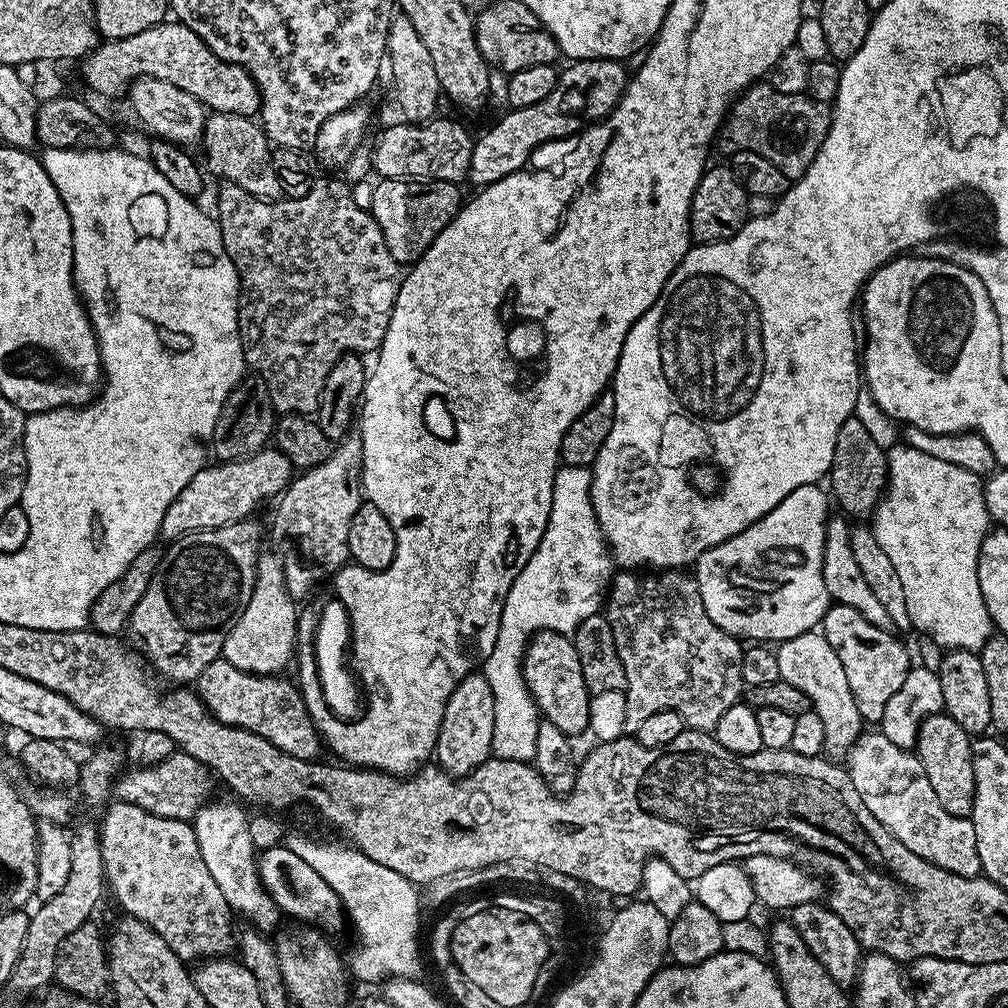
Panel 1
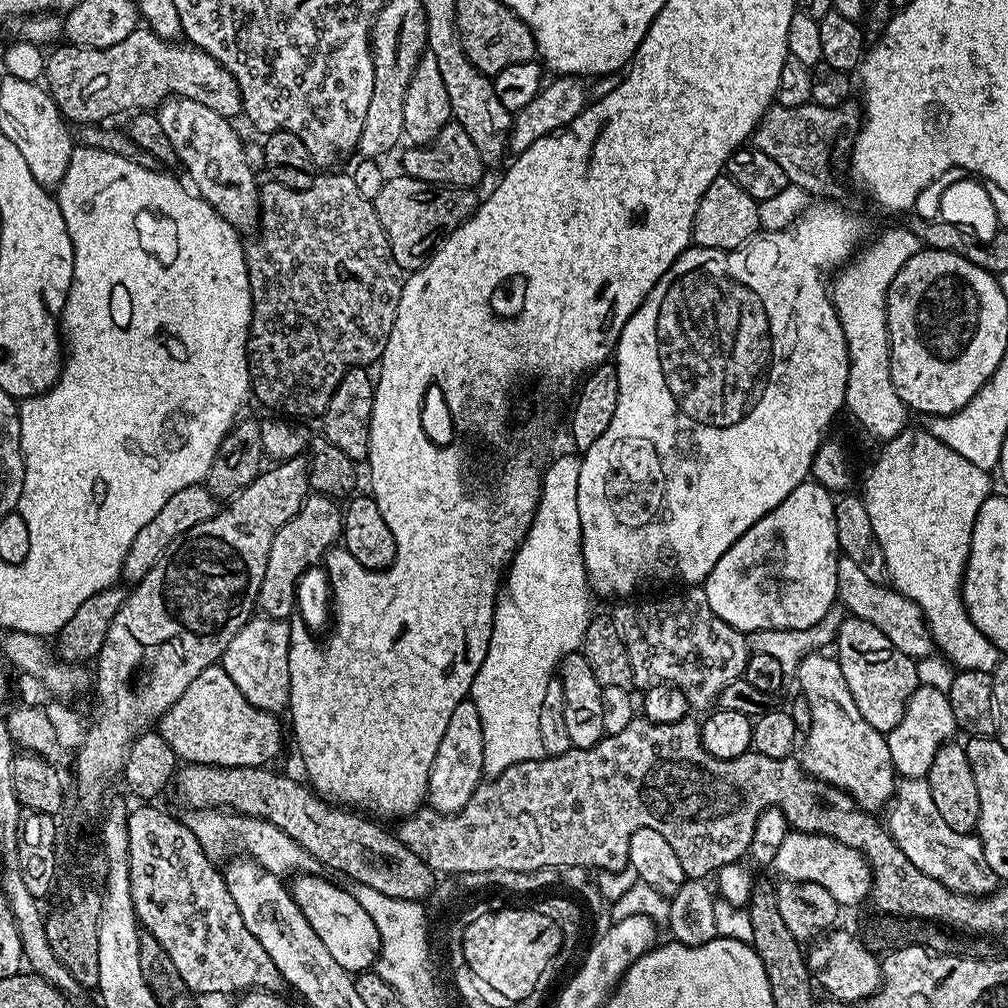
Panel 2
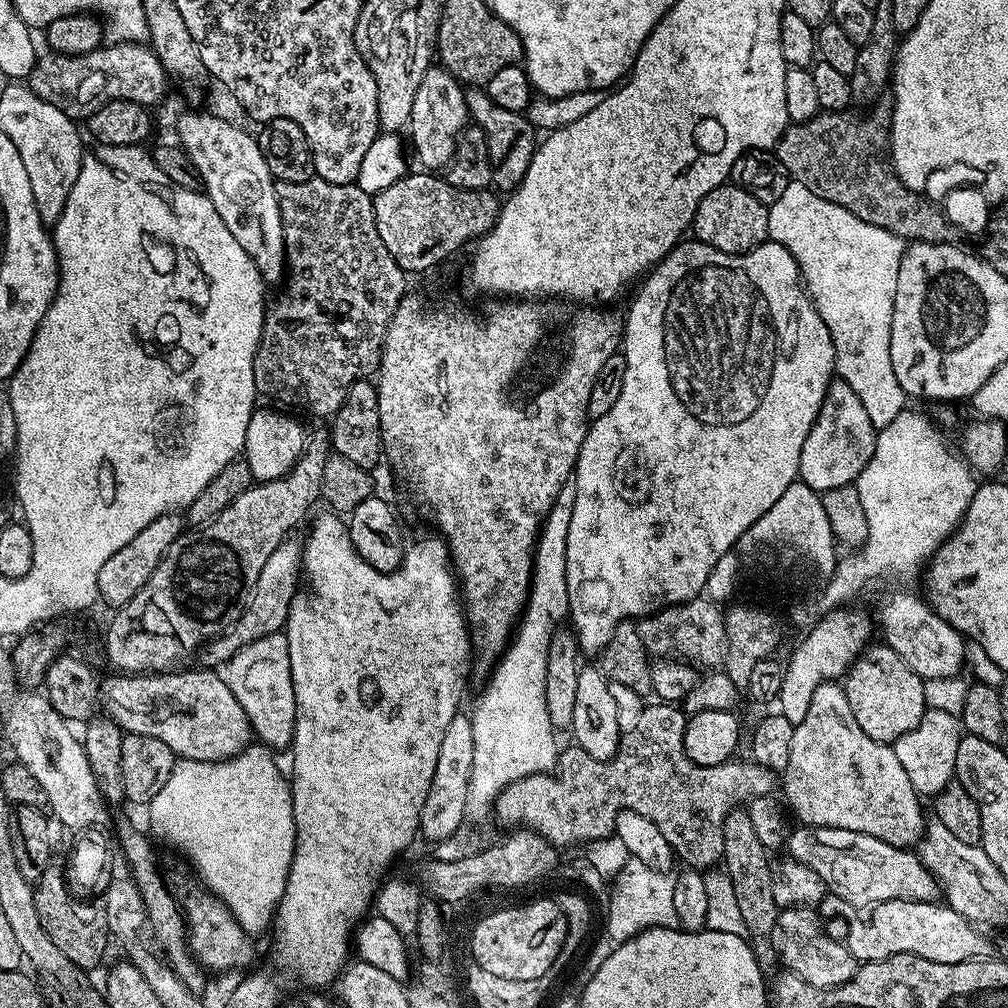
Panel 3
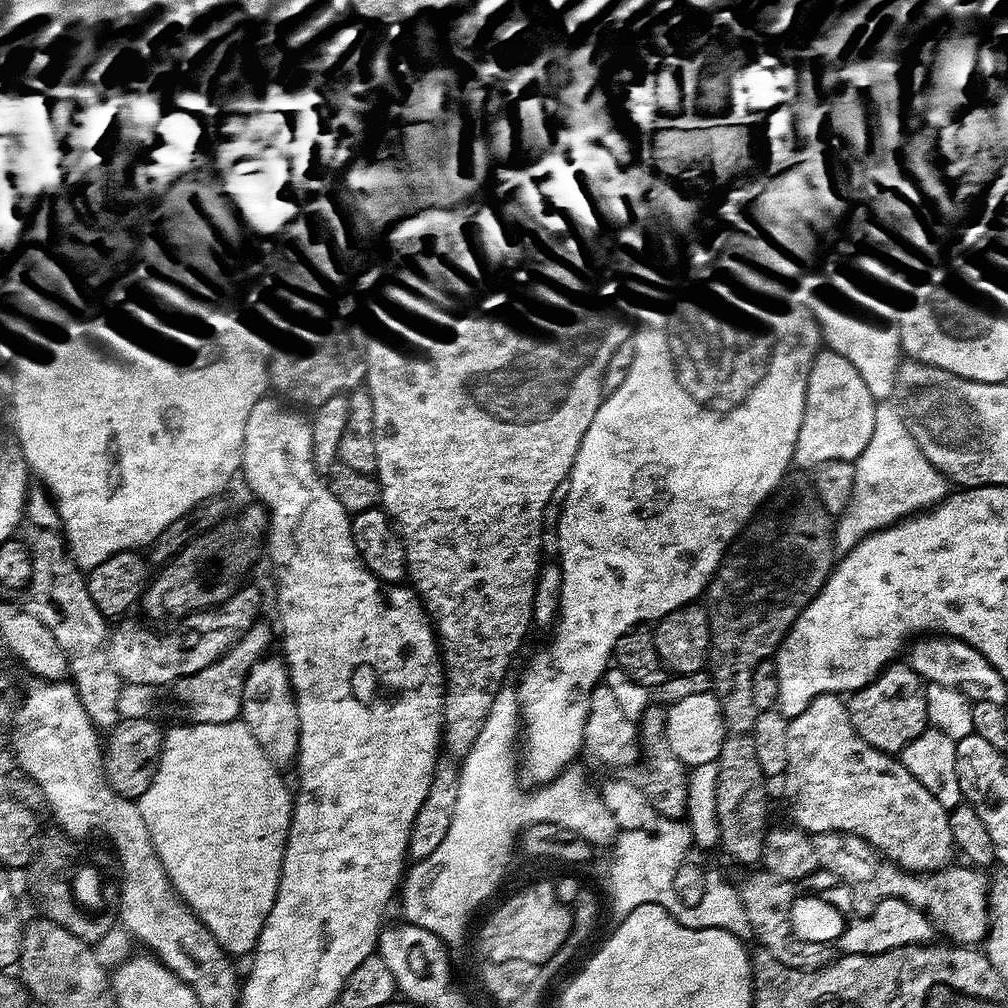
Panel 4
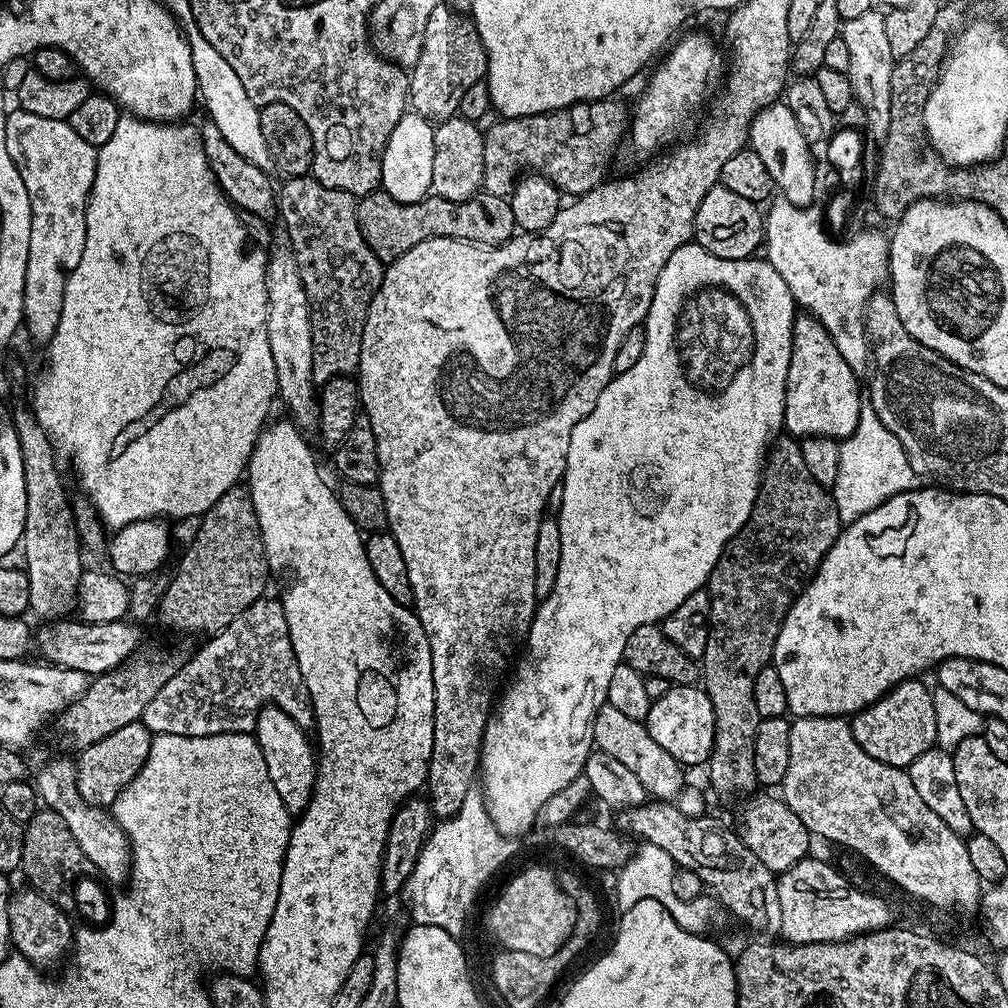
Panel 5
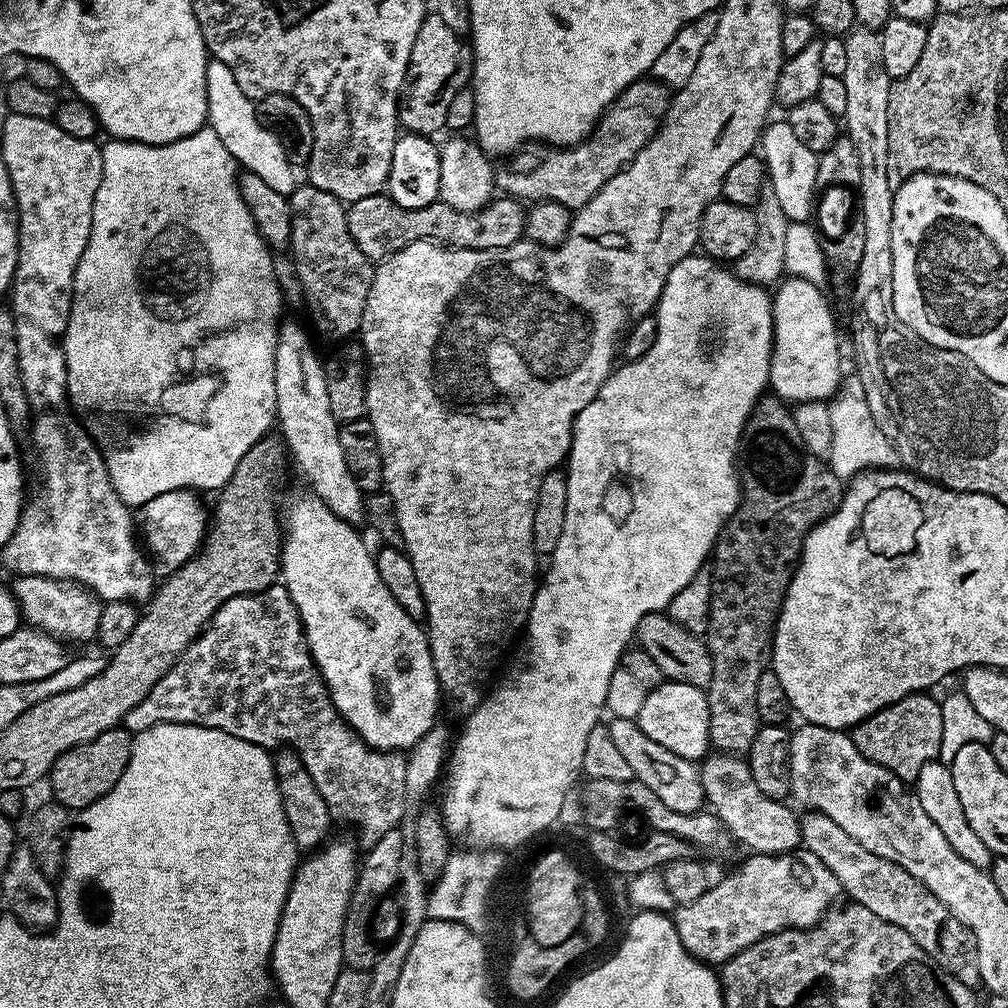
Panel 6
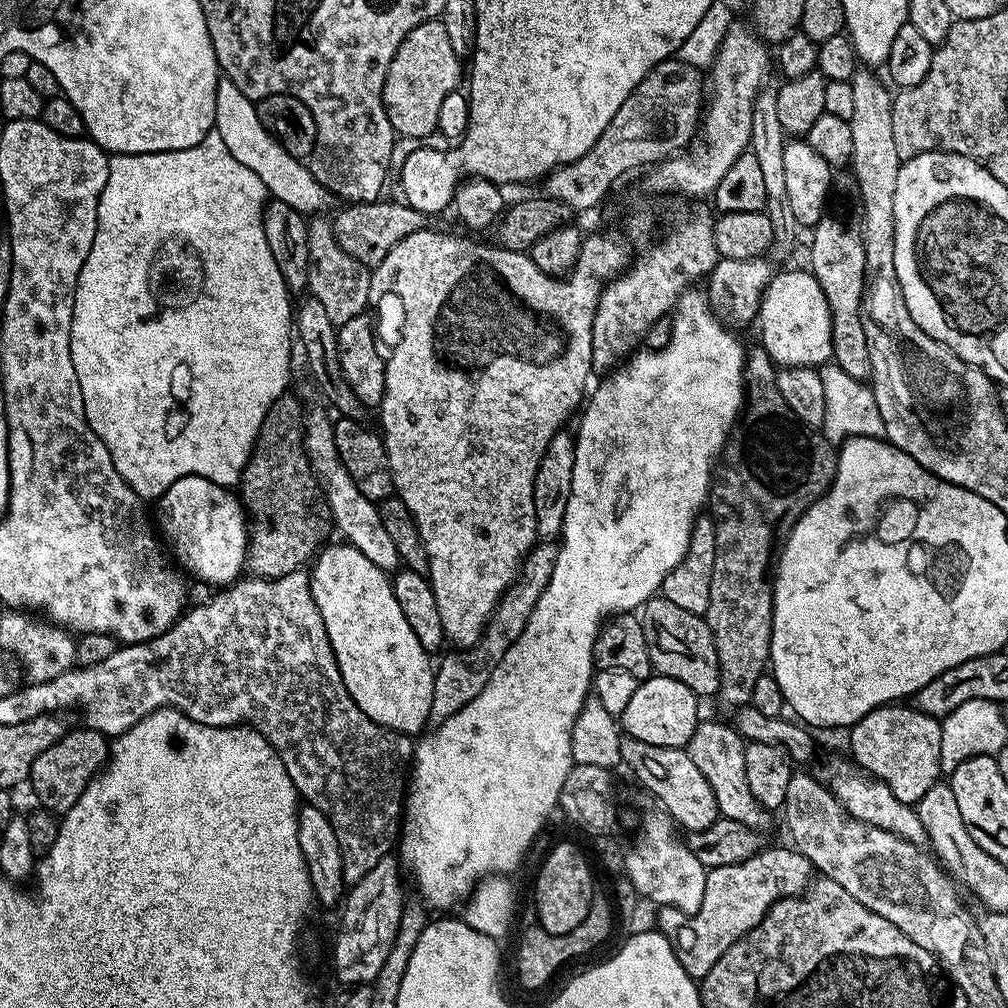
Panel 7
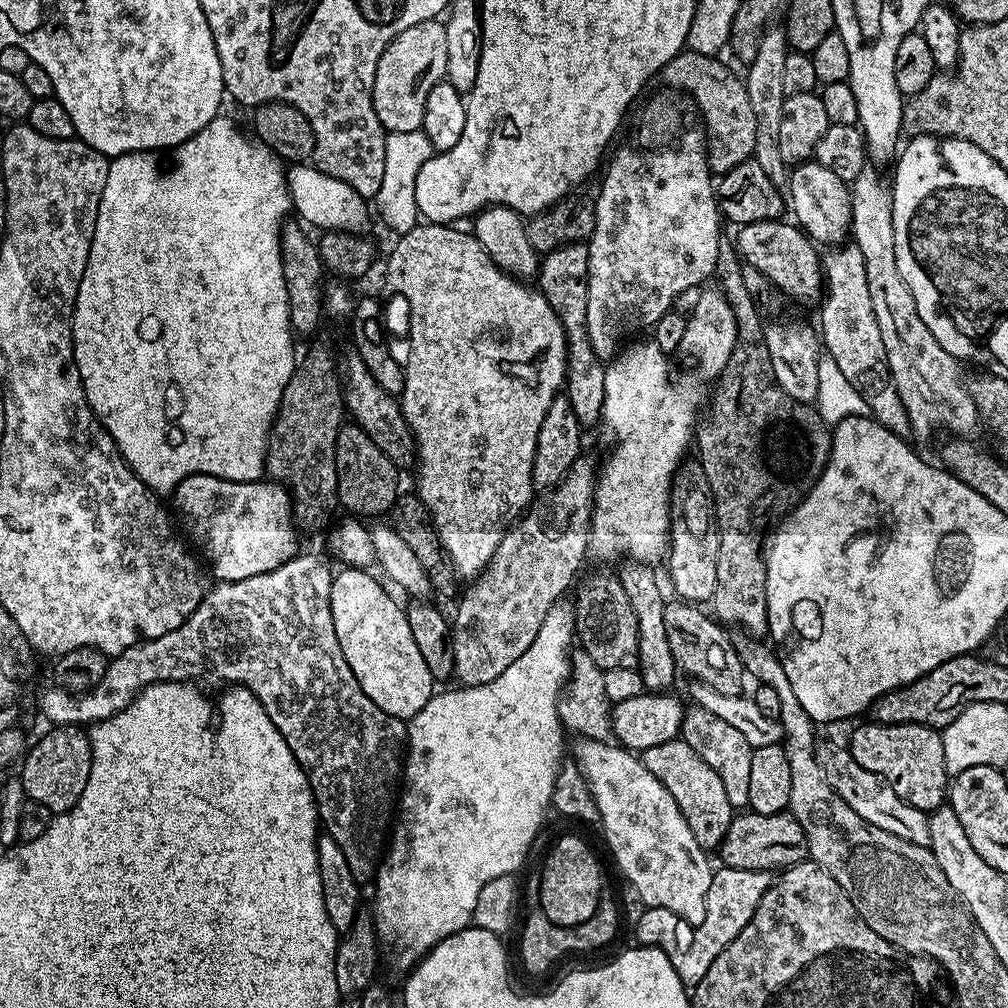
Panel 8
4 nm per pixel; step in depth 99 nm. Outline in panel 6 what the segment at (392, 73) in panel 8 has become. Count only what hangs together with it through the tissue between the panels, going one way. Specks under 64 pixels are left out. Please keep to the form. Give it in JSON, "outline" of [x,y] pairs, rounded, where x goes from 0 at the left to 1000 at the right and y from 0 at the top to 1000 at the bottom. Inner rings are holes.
{"outline":[[[426,13],[416,28],[398,91],[396,124],[408,134],[428,136],[443,126],[447,98],[463,86],[468,75],[468,60],[456,60],[455,33],[446,29],[433,13]]]}

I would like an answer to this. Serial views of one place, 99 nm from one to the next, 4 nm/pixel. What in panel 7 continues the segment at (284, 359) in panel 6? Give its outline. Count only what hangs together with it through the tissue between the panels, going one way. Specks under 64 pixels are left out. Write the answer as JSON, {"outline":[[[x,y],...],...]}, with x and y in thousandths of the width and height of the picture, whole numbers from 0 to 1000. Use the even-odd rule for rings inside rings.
{"outline":[[[313,405],[305,410],[302,422],[302,444],[306,448],[306,455],[310,458],[310,466],[313,469],[317,483],[321,486],[321,493],[327,502],[329,518],[334,529],[338,528],[344,539],[351,541],[371,562],[382,565],[393,565],[398,563],[399,557],[395,550],[395,542],[391,542],[391,534],[383,530],[383,522],[379,522],[377,505],[374,497],[363,494],[355,482],[351,482],[351,474],[339,462],[335,454],[335,446],[331,438],[330,418],[319,406]]]}

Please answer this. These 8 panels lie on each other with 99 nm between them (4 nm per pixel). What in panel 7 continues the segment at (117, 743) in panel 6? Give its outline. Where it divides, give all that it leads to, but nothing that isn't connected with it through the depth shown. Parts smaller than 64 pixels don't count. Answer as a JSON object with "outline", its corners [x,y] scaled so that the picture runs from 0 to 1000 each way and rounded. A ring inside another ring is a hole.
{"outline":[[[79,720],[79,722],[73,723],[72,726],[71,723],[64,725],[63,730],[58,732],[58,736],[54,736],[54,740],[50,740],[50,744],[42,744],[42,748],[38,748],[38,752],[34,752],[30,779],[32,778],[32,786],[36,789],[37,796],[40,797],[37,799],[53,808],[68,806],[73,800],[73,796],[77,796],[77,792],[81,792],[87,777],[102,763],[108,749],[108,731],[103,730],[98,724]]]}

